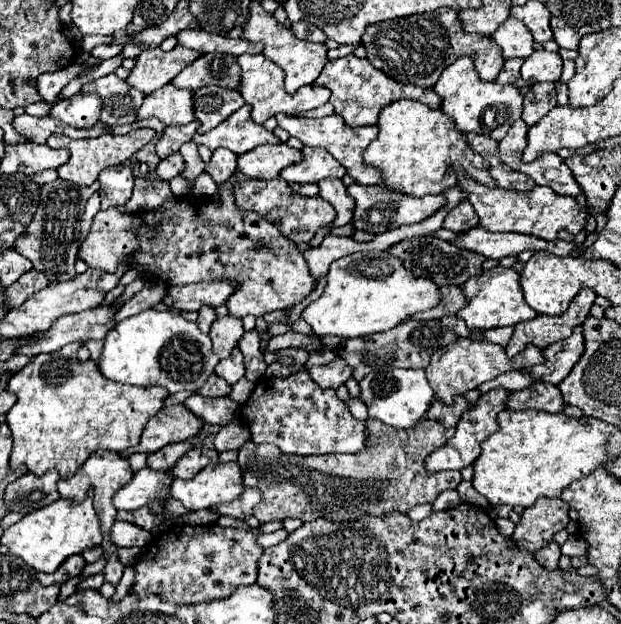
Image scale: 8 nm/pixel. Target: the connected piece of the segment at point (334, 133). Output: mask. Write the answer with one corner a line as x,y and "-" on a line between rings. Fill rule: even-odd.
279,113
277,121
279,121
281,129
285,129
291,137
297,137
299,141
303,141
303,145
327,149
339,163
343,163
343,167
347,169
347,175
351,175
357,183
361,183
361,185
379,185
379,183
383,183
383,177
379,175
379,171
375,171
371,165
363,163
365,149
369,147
369,143
379,133
377,125
347,127
343,123
341,115
329,115
329,117
323,117
323,119
309,119
309,117
287,117
287,115

